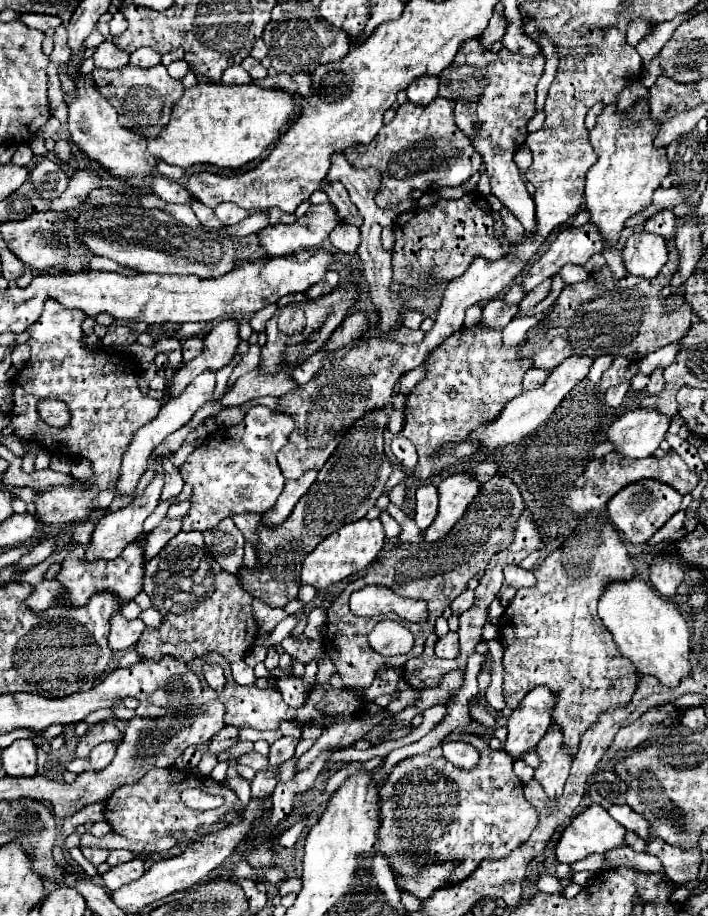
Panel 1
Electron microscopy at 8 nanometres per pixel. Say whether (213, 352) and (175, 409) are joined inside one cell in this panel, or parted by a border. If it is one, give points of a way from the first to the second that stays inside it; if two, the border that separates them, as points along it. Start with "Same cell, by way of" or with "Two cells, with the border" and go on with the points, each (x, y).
Two cells, with the border (170, 400), (182, 394), (200, 374), (208, 370), (216, 373)

